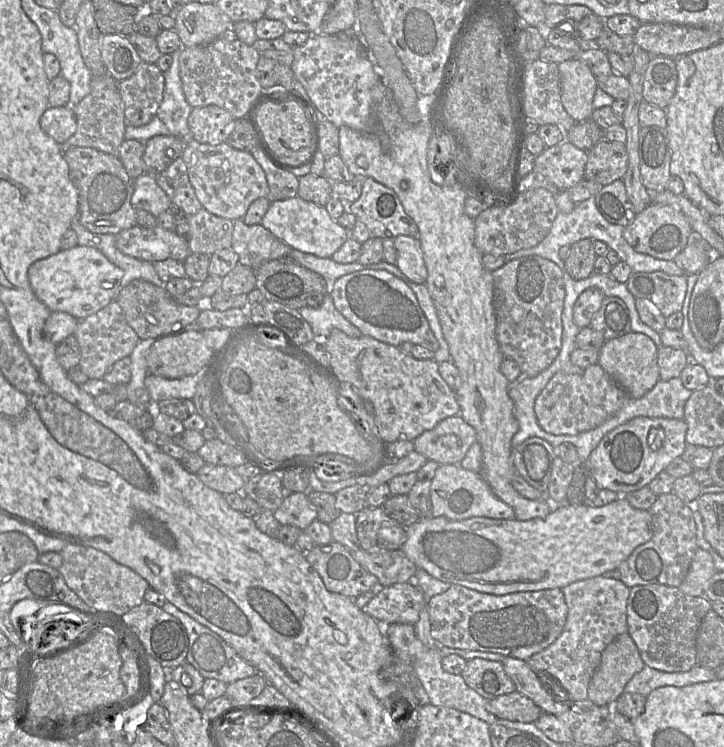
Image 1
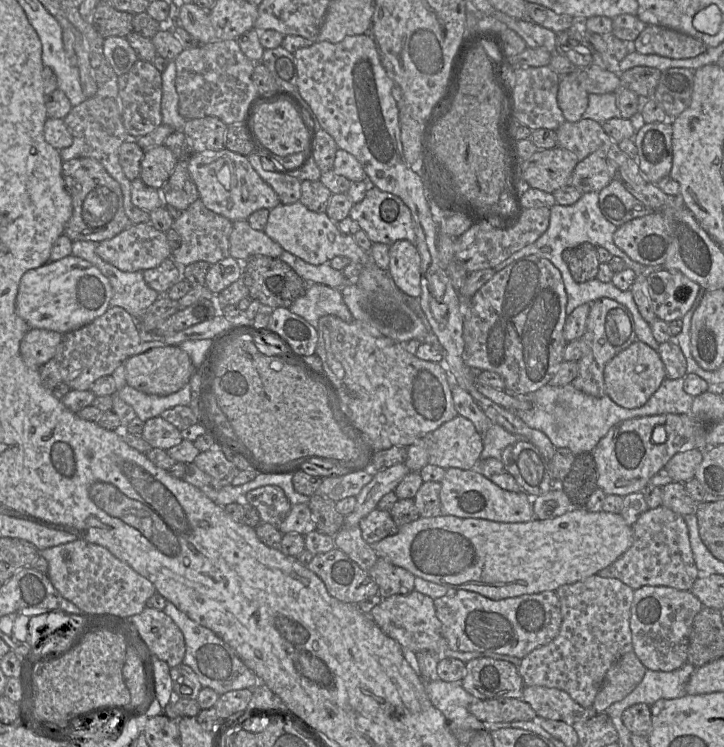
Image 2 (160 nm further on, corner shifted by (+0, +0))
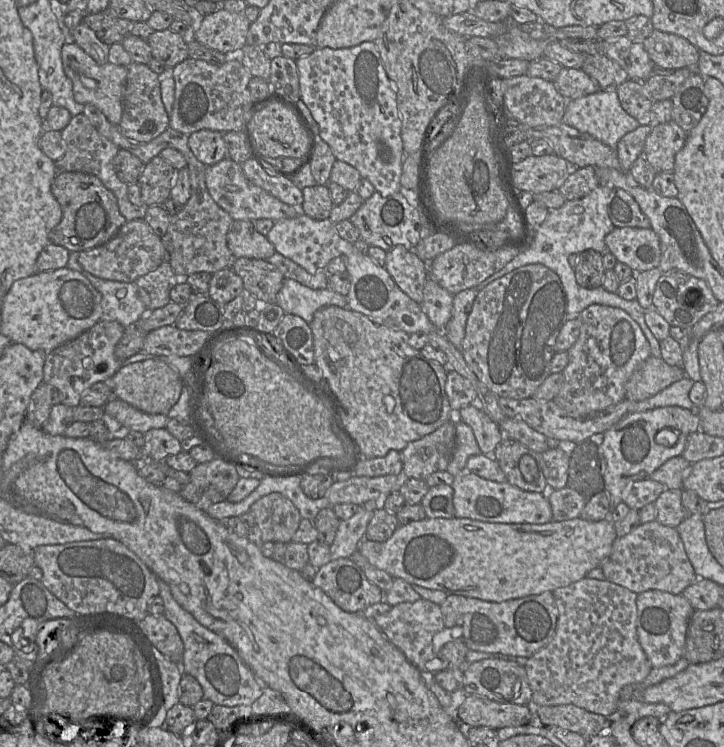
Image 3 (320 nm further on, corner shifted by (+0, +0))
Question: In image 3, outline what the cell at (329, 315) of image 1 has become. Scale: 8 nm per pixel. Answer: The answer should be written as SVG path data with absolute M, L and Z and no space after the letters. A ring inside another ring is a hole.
M286 279L276 296L284 313L301 317L310 324L314 313L326 306L348 307L346 296L330 289L311 289L293 279Z

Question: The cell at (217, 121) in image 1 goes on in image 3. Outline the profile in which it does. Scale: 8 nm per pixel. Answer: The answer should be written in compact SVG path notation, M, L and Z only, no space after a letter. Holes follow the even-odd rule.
M202 129L188 136L188 146L194 156L204 165L212 166L227 157L223 134Z

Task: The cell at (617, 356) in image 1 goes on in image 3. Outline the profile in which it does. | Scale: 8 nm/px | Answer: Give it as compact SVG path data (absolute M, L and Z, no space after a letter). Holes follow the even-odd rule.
M651 355L633 372L625 385L625 399L640 402L687 377L682 367L670 366Z

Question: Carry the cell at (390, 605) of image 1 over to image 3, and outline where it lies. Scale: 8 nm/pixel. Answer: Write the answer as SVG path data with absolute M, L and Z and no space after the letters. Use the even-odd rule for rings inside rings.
M423 598L415 602L403 602L389 612L373 618L374 623L387 639L424 675L433 677L446 669L463 669L469 648L464 642L460 626L446 627L440 605Z

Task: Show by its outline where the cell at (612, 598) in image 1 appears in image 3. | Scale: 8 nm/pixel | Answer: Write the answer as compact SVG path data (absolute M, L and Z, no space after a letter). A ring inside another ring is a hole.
M587 577L552 592L558 609L555 635L545 647L529 657L524 666L532 701L538 706L573 704L608 717L619 705L621 689L628 684L640 685L653 668L637 637L638 594L606 579Z

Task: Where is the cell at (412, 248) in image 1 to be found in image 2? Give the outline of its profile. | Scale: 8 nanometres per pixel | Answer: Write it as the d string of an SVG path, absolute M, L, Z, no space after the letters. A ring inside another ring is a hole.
M397 240L390 245L388 273L404 293L415 298L420 296L421 258L414 243Z

